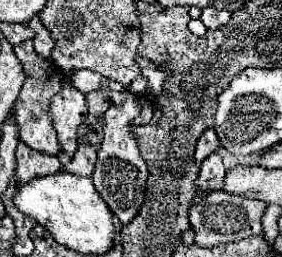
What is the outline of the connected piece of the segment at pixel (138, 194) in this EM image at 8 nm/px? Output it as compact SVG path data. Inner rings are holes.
M128 95L122 107L108 109L104 113L104 139L98 149L98 163L96 163L94 177L92 177L98 193L104 197L112 213L124 225L130 223L132 217L136 217L136 213L140 211L142 201L144 201L144 183L148 177L148 167L138 153L138 145L134 137L130 135L130 121L134 121L138 113L140 113L140 107L134 95Z

